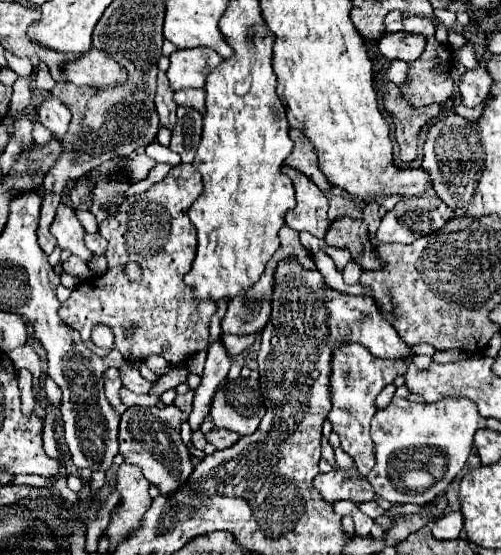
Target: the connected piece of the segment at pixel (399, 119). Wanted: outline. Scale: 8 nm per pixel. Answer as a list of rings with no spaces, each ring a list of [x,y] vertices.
[[[393,82],[383,84],[383,106],[393,116],[395,122],[395,138],[401,146],[401,160],[411,162],[417,158],[417,142],[421,128],[439,116],[441,106],[431,104],[425,108],[411,108],[403,98],[399,88]]]

